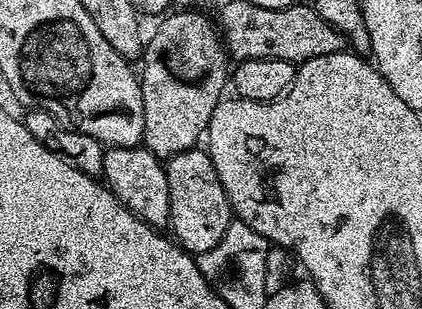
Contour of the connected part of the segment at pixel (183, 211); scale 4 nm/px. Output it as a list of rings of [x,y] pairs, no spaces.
[[[196,146],[177,152],[166,161],[169,178],[169,206],[171,207],[170,231],[184,250],[200,254],[212,250],[222,240],[228,230],[233,213],[231,203],[217,178],[217,170],[211,155],[202,147]]]

